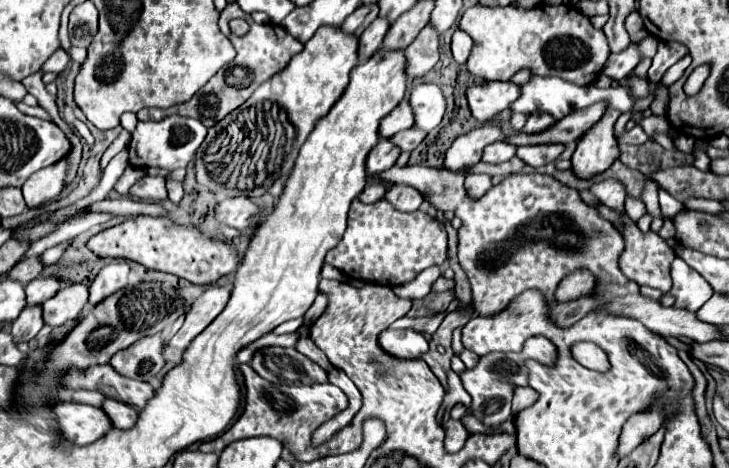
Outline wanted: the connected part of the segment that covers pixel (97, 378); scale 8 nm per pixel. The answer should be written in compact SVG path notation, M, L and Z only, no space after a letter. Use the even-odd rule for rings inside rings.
M109 364L89 368L89 372L69 372L65 384L69 384L69 390L77 390L77 388L97 390L107 398L121 400L139 410L143 410L147 400L151 400L155 394L151 384L125 378L117 374Z

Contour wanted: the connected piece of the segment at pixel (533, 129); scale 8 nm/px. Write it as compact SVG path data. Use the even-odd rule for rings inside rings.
M545 114L529 116L529 118L527 118L527 124L525 124L525 128L523 128L523 132L527 132L527 134L537 134L537 132L547 130L547 128L553 126L553 124L555 124L553 116L545 116Z

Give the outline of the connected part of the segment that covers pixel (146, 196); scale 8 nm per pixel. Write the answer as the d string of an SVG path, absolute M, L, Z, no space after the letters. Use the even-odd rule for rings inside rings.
M145 176L141 180L137 180L131 190L129 196L135 200L147 200L147 202L163 202L167 198L165 192L165 180L163 178L151 178Z

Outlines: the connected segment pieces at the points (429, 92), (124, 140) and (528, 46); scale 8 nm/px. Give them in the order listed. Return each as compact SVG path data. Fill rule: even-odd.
M419 84L417 88L413 88L411 108L413 108L415 116L417 116L415 126L425 130L425 132L431 132L443 120L447 102L445 102L445 96L443 96L439 86Z
M123 130L123 132L117 136L117 140L111 144L111 148L101 156L101 172L105 170L105 166L109 164L109 160L111 160L117 152L121 152L121 150L125 150L125 148L129 146L129 142L131 142L131 134Z
M539 4L539 6L533 6L533 8L529 8L529 10L527 10L527 8L513 8L513 6L509 6L509 8L481 8L481 6L473 6L473 8L467 8L467 10L463 12L463 16L461 16L457 28L463 30L463 32L467 32L467 34L473 38L473 50L471 50L469 60L467 60L469 72L475 74L475 76L479 76L479 78L483 78L483 80L489 80L489 82L493 82L493 80L505 80L505 82L507 82L507 80L511 80L511 76L513 76L515 72L519 72L519 70L523 68L523 62L527 62L527 68L529 68L529 62L535 62L533 74L557 76L557 78L563 78L563 80L567 80L567 82L573 82L573 84L579 84L579 86L587 86L587 84L595 82L595 78L599 76L599 72L603 70L603 66L605 66L605 62L607 62L607 58L609 58L609 54L611 54L603 30L593 28L591 22L589 22L589 18L585 18L579 10L575 10L575 8L571 8L571 6L565 6L565 4L559 4L559 6Z

